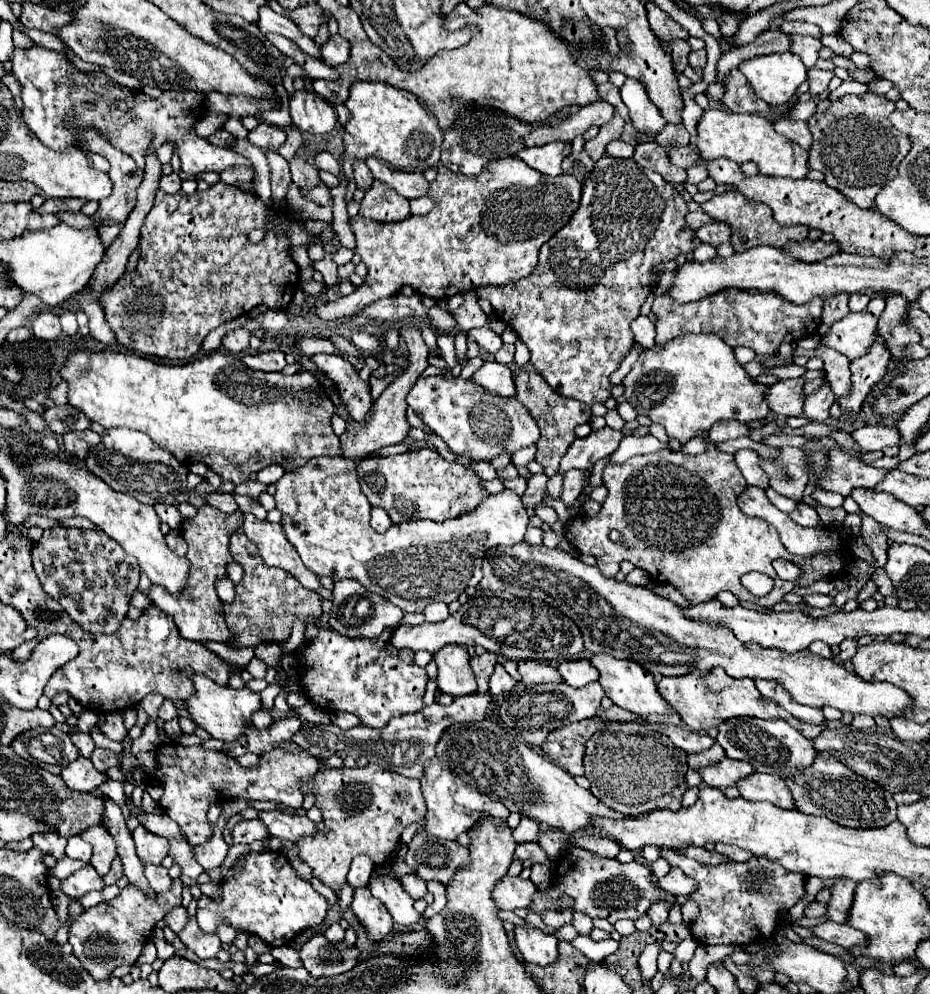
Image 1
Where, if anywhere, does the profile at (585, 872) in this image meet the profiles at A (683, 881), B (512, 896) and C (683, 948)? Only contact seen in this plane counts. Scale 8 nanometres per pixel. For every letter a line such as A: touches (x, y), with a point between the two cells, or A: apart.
A: touches (664, 889)
B: touches (532, 899)
C: apart

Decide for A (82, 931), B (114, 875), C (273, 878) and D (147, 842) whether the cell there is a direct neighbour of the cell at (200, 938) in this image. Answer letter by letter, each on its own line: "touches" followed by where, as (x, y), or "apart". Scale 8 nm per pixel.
A: apart
B: apart
C: touches (201, 928)
D: apart

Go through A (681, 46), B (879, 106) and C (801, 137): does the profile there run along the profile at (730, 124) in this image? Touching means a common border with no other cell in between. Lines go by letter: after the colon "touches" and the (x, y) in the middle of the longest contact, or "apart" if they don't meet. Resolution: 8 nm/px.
A: apart
B: touches (807, 160)
C: touches (787, 138)

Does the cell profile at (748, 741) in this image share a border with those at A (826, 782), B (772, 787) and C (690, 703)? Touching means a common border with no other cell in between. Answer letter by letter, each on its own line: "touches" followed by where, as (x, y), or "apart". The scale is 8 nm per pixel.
A: touches (803, 769)
B: touches (770, 774)
C: touches (769, 719)

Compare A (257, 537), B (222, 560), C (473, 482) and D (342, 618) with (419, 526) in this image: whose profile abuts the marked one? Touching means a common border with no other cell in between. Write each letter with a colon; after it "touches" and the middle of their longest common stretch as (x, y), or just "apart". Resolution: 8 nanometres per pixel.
A: touches (297, 552)
B: apart
C: touches (446, 519)
D: touches (372, 592)

